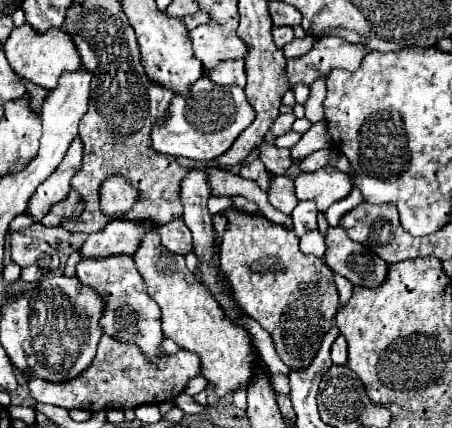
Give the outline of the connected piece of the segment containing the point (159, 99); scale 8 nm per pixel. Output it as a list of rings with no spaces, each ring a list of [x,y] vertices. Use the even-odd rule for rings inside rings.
[[[148,83],[148,99],[150,99],[150,115],[152,121],[158,119],[158,115],[162,115],[162,111],[166,111],[166,107],[170,105],[170,99],[174,97],[172,91],[168,91],[166,87],[158,85],[158,83]]]

